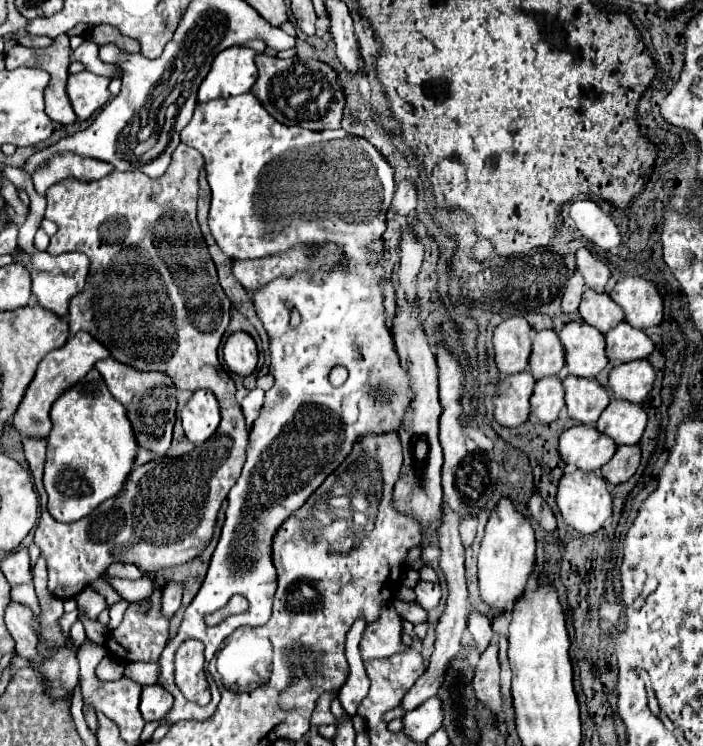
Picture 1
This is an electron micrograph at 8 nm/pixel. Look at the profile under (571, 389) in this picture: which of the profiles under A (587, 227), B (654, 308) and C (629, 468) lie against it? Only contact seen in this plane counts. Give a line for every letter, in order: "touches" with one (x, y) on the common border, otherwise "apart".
A: apart
B: apart
C: apart

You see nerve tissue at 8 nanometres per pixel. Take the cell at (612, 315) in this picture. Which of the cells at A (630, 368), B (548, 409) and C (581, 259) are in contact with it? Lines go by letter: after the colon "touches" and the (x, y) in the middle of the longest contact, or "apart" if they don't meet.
A: apart
B: apart
C: touches (594, 290)

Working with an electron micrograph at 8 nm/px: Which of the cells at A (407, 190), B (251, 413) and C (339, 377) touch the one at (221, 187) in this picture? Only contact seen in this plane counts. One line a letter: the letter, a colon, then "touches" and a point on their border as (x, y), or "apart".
A: touches (392, 197)
B: touches (259, 411)
C: touches (346, 378)

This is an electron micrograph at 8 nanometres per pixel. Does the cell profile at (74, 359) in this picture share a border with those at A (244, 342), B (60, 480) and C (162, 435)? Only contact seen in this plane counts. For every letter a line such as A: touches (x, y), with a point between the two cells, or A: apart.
A: apart
B: touches (58, 396)
C: touches (101, 359)

